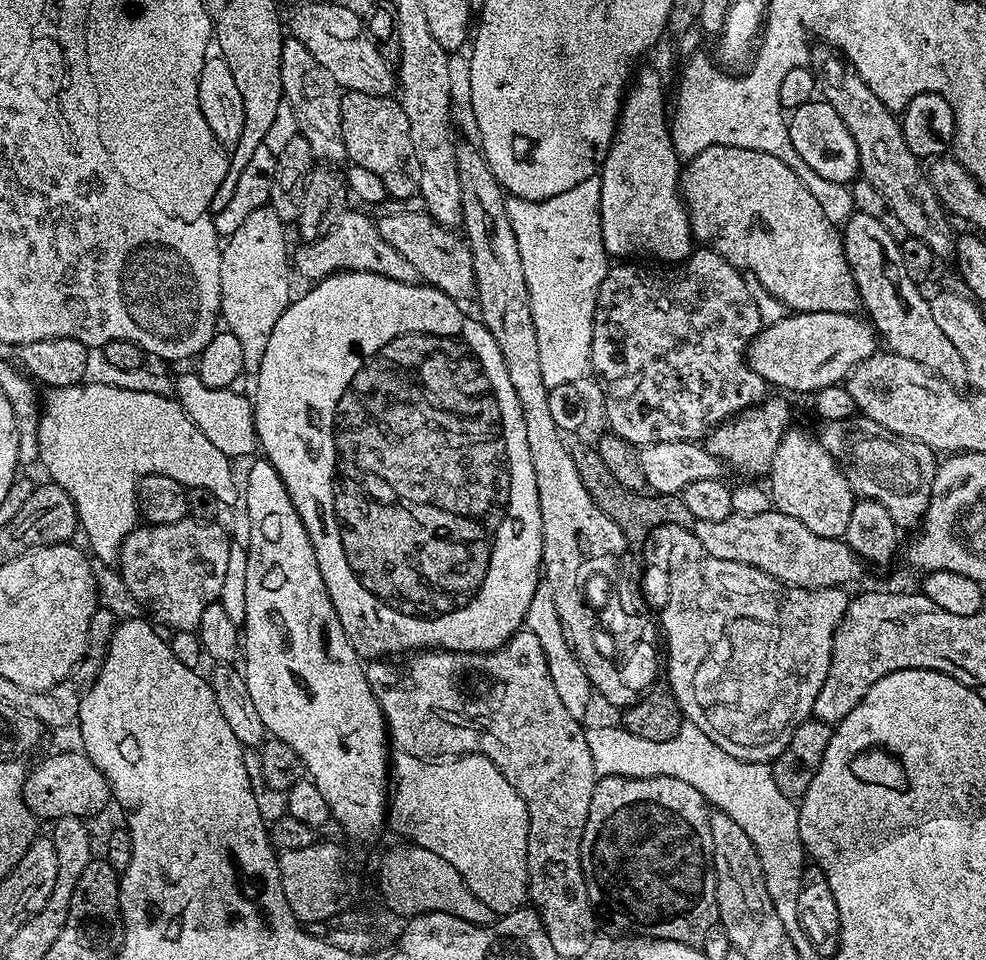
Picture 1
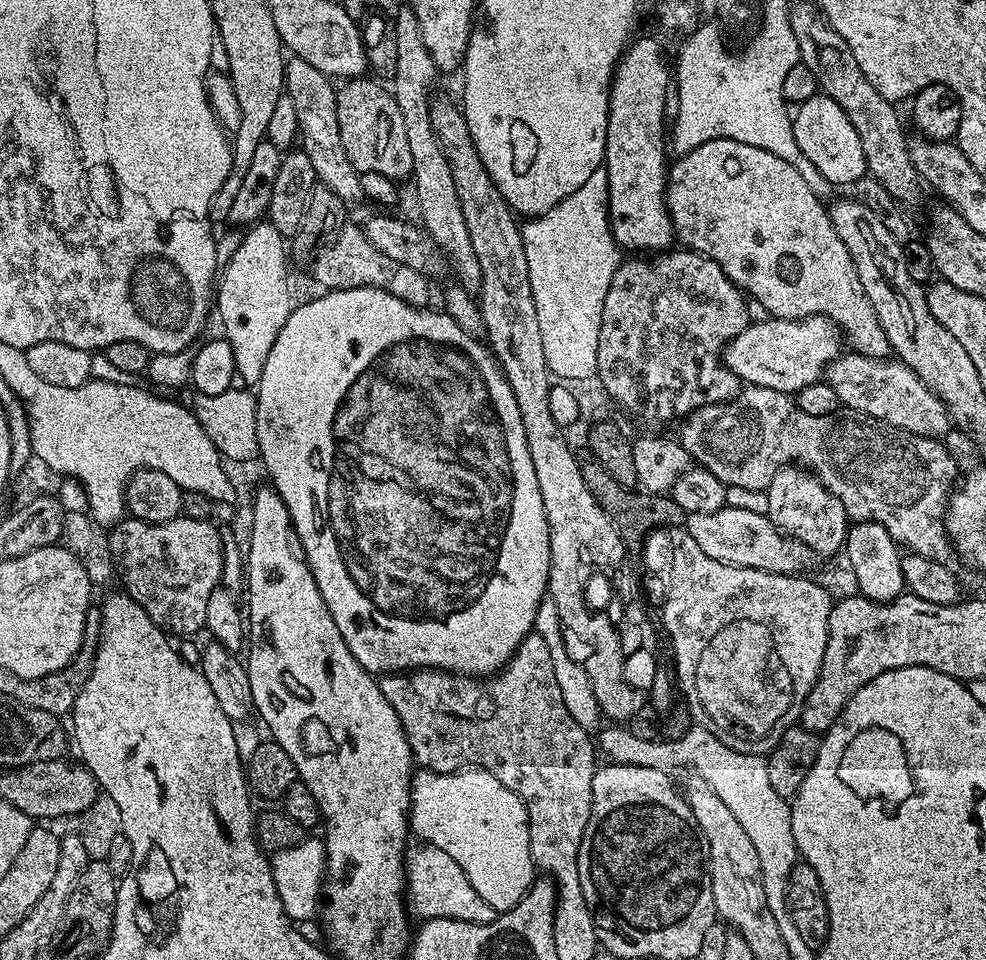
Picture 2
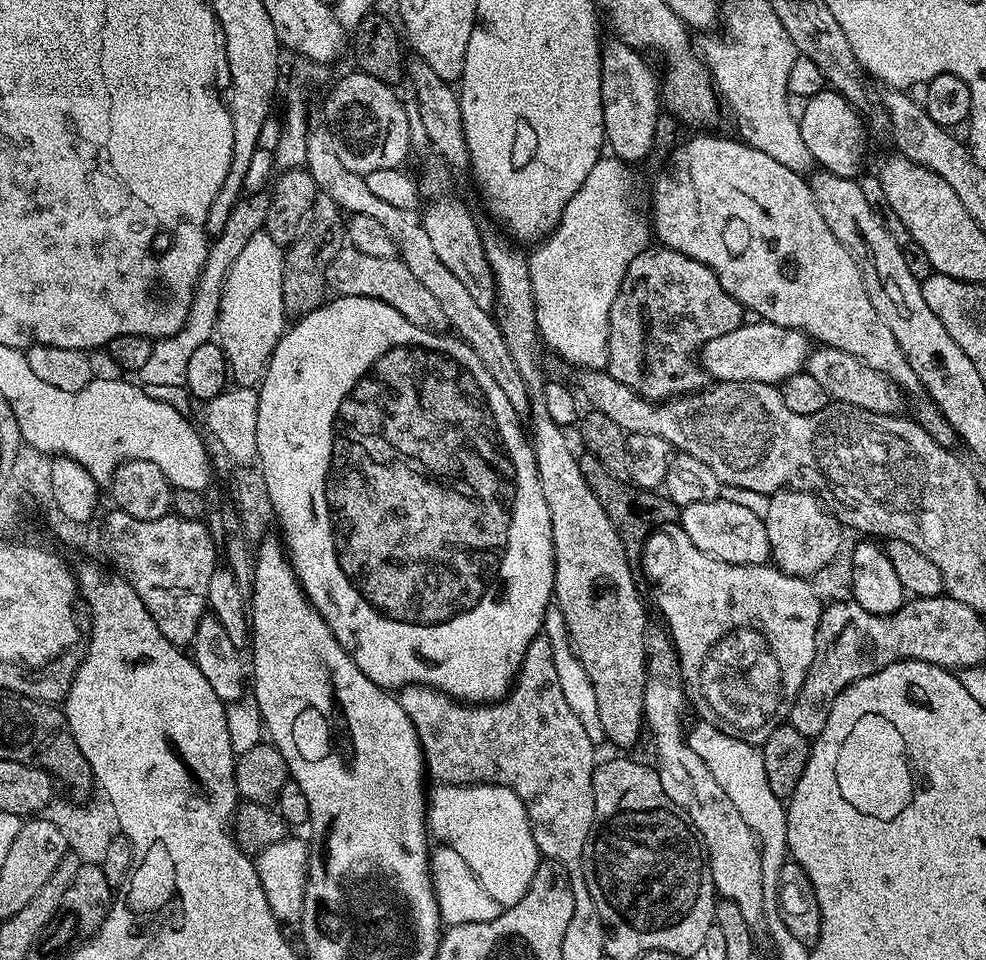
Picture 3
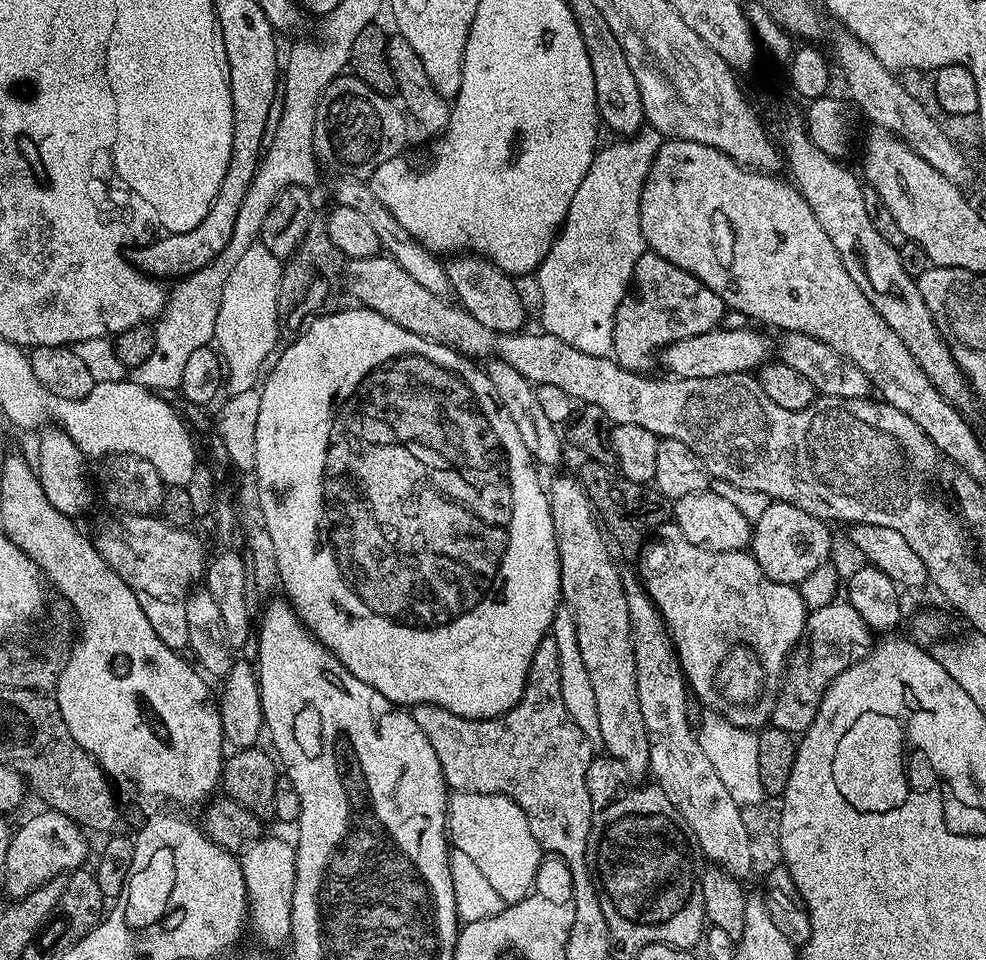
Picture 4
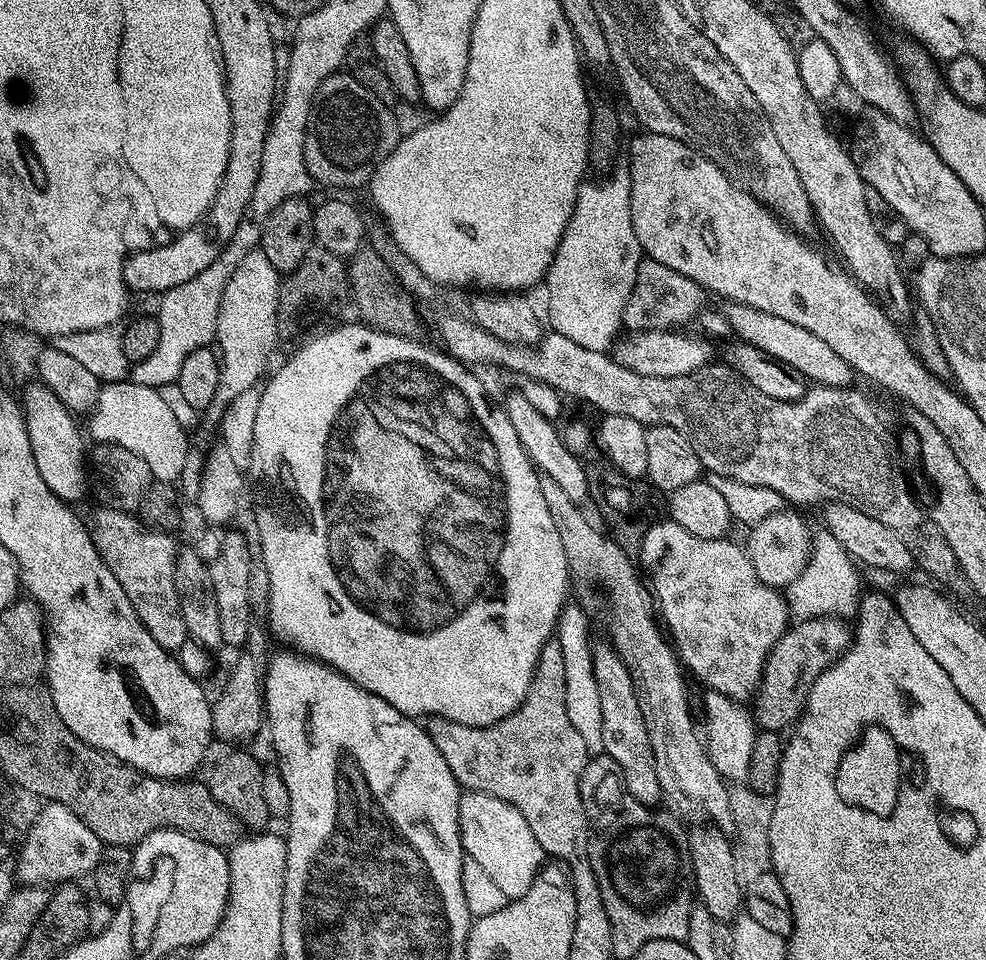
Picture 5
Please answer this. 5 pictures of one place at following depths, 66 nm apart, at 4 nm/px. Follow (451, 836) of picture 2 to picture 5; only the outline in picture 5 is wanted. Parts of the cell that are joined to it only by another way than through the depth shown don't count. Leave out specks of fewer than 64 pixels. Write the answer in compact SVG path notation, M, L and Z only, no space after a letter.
M465 791L460 798L460 841L464 855L478 862L490 879L499 886L502 894L515 898L526 894L546 860L534 830L526 826L526 818L514 806L502 798L494 798L488 792Z

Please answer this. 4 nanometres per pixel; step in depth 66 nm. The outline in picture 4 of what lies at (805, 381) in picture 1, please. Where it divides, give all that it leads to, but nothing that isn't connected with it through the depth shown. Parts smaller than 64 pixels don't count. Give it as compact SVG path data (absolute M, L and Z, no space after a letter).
M721 326L713 332L698 334L682 342L674 342L659 353L658 360L664 363L665 373L676 378L714 378L735 372L751 373L769 359L768 340L760 332L748 328Z

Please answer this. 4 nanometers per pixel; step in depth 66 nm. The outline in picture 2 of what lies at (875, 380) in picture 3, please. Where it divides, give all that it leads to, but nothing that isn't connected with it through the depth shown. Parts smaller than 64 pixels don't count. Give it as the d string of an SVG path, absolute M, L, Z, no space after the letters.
M848 350L828 365L823 379L830 390L838 394L841 405L849 412L866 414L878 422L915 436L944 438L950 429L950 417L943 402L924 385L918 374L914 374L914 370L895 358L875 360L861 352Z

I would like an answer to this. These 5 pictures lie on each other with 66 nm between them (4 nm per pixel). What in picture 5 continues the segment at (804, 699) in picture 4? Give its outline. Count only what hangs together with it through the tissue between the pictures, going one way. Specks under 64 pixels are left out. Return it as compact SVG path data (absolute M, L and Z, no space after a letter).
M840 618L801 620L793 623L788 631L778 638L778 642L764 660L764 671L760 674L754 693L756 705L750 708L755 723L761 729L780 732L797 719L802 708L800 680L804 686L813 684L852 642L853 629L849 625L847 628L844 624L847 623Z

